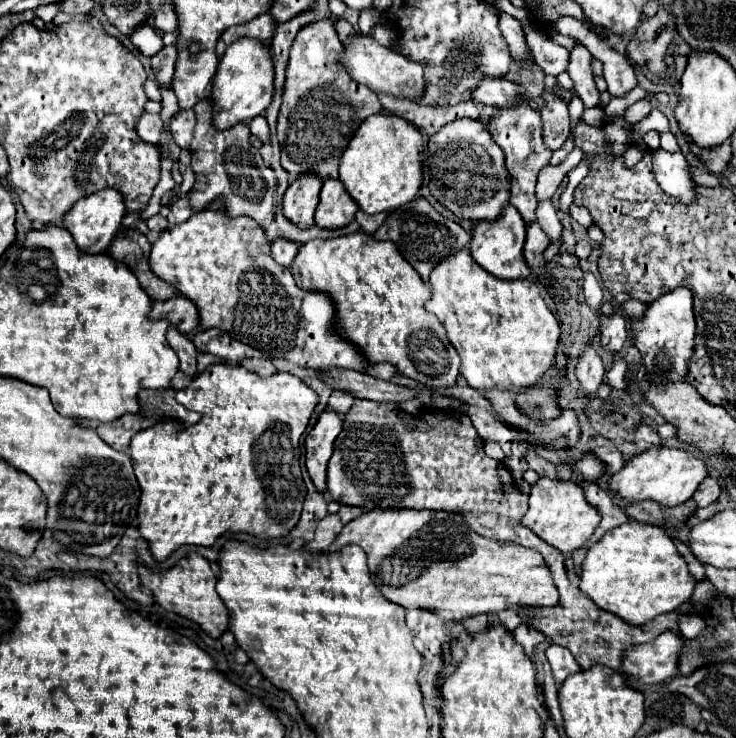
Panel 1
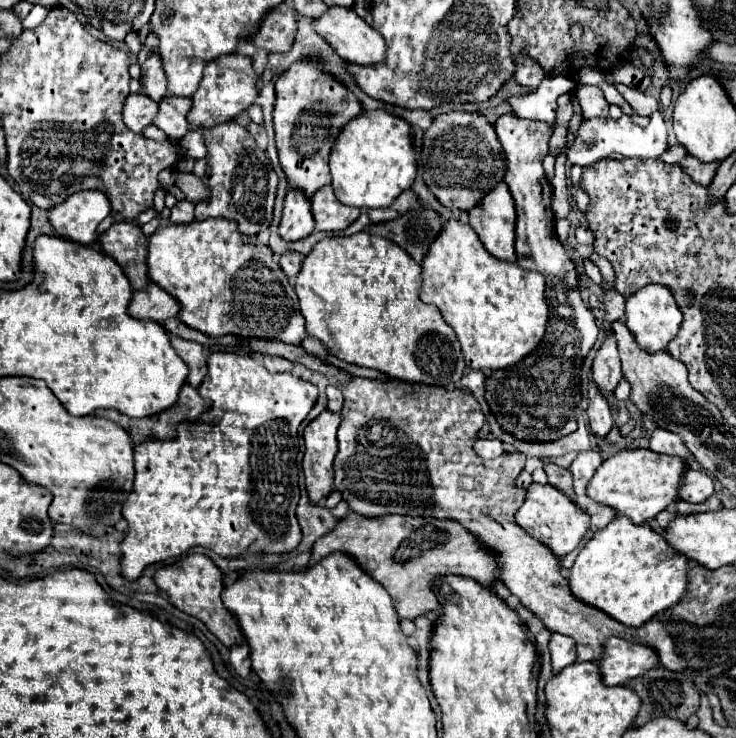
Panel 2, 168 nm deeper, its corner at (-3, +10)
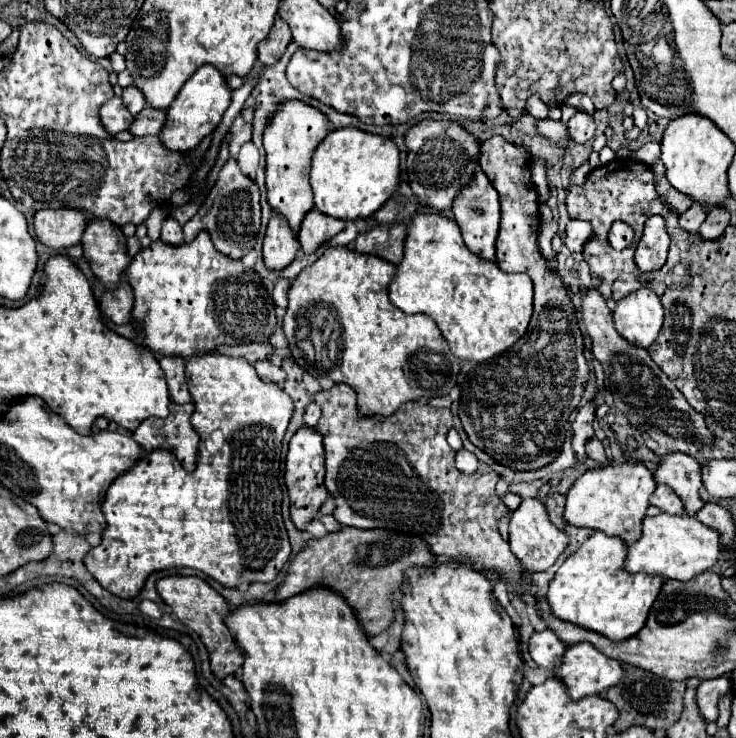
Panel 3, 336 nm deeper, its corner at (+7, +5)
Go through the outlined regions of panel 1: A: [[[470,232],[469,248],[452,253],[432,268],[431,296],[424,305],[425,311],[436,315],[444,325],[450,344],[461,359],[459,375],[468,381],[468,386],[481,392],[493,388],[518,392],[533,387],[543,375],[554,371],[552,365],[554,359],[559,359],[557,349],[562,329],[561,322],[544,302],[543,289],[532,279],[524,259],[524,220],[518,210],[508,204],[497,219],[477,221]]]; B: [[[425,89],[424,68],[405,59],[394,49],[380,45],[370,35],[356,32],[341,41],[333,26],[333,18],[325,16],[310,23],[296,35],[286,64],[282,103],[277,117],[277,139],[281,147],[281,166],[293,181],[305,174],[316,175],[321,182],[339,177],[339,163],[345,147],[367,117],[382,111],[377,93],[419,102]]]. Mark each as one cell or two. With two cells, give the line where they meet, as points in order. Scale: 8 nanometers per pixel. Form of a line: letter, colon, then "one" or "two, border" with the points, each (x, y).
A: two, border (469, 248), (471, 256), (495, 276), (504, 279), (531, 278)
B: two, border (343, 42), (342, 51), (338, 57), (343, 69), (353, 80), (367, 86), (376, 93)

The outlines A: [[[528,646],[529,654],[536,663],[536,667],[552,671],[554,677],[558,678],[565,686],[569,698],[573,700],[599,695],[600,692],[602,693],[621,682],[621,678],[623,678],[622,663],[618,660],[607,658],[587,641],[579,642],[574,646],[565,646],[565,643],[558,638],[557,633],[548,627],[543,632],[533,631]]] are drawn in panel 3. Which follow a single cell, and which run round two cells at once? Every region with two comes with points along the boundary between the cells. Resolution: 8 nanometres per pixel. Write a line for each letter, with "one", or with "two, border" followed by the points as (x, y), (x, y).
A: two, border (568, 646), (560, 657), (560, 662), (552, 671)

